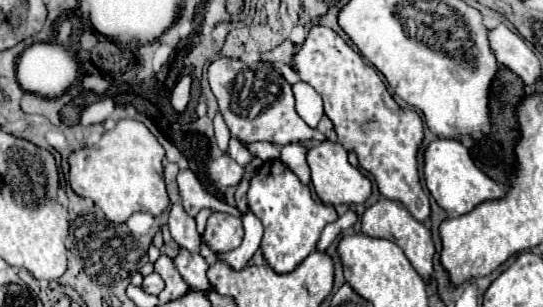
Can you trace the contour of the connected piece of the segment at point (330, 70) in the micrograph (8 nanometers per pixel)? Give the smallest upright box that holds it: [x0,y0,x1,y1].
[291,24,429,222]

